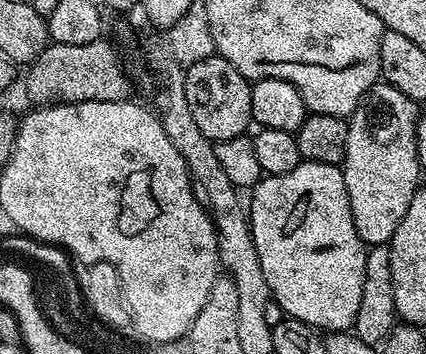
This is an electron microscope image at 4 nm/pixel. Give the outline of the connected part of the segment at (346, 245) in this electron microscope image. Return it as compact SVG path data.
M300 162L289 174L264 175L254 185L254 192L251 204L249 200L251 237L274 303L290 319L310 324L324 333L354 329L357 306L361 306L361 286L365 282L367 248L355 229L342 167Z

